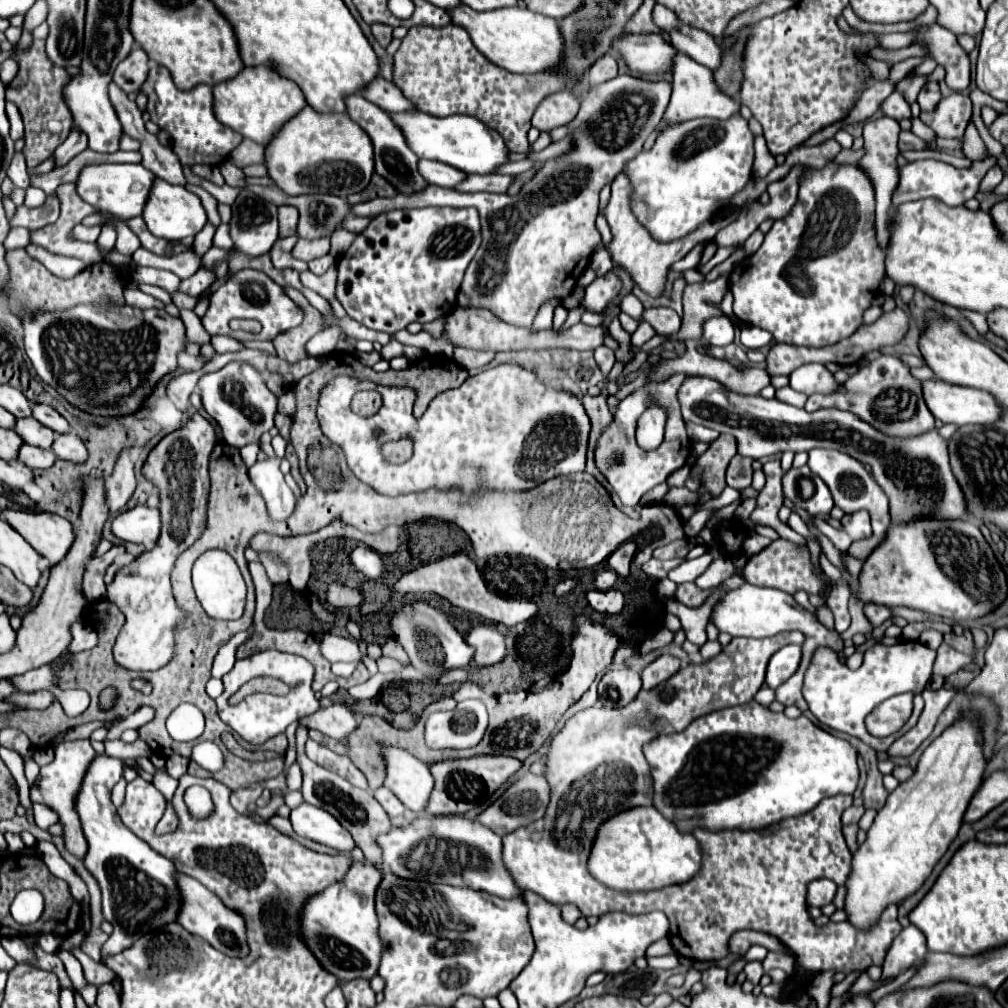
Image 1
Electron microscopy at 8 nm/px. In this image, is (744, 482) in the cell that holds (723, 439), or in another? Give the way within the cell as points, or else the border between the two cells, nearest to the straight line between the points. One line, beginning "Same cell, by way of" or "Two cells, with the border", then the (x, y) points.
Two cells, with the border (727, 485), (725, 473), (728, 469), (728, 464), (730, 463), (730, 460), (732, 460), (732, 458), (737, 453)

